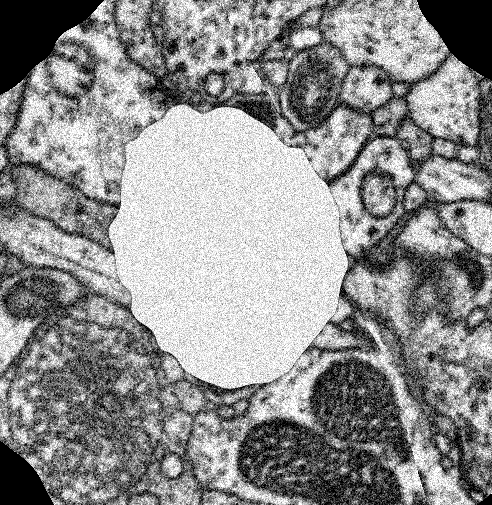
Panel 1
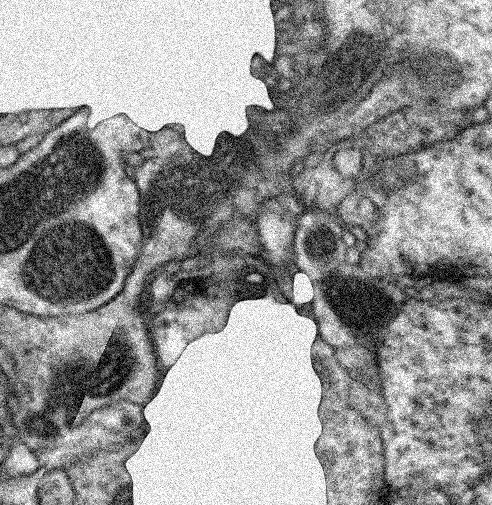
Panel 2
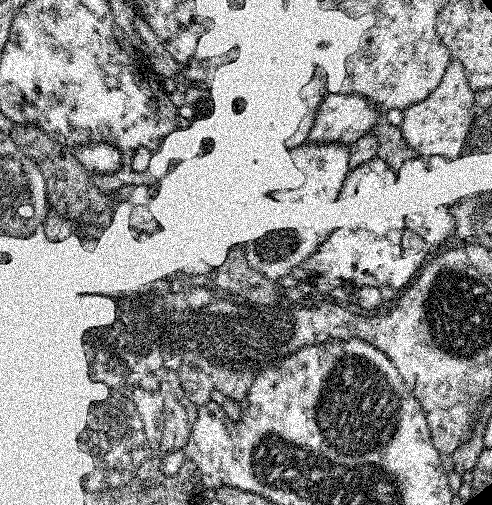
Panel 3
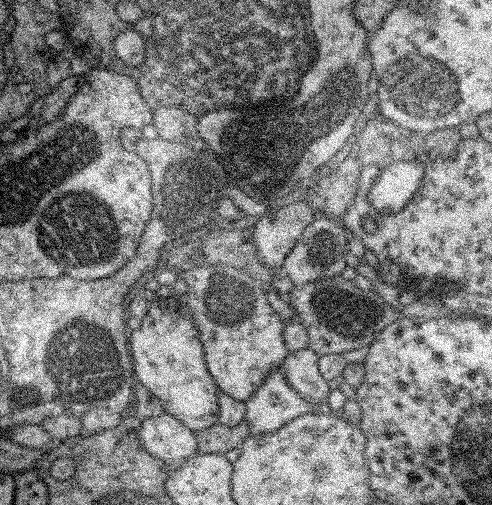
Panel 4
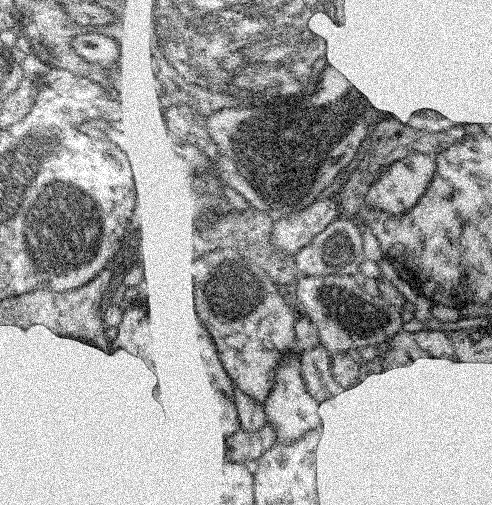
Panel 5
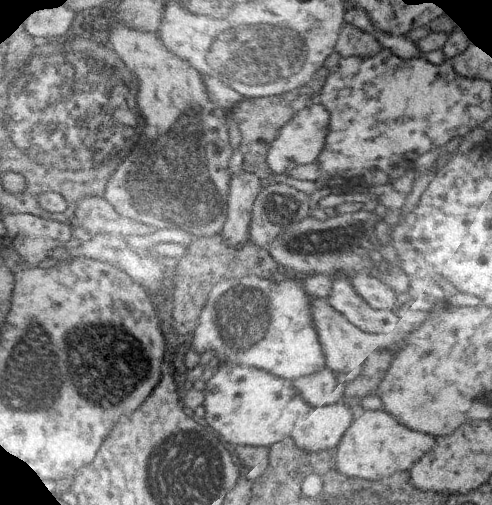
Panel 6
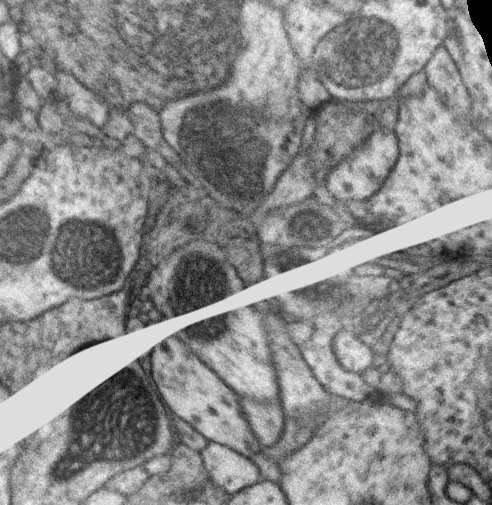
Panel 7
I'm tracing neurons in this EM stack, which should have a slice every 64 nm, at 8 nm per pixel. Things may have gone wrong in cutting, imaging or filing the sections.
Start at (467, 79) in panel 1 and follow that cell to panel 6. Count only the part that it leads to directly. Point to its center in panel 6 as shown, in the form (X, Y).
(376, 447)

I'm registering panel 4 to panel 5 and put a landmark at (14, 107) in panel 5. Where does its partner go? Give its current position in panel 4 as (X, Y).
(48, 111)

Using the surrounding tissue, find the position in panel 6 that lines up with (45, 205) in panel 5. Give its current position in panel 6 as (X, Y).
(76, 360)

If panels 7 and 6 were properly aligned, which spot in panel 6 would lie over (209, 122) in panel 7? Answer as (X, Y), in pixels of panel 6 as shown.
(147, 173)

